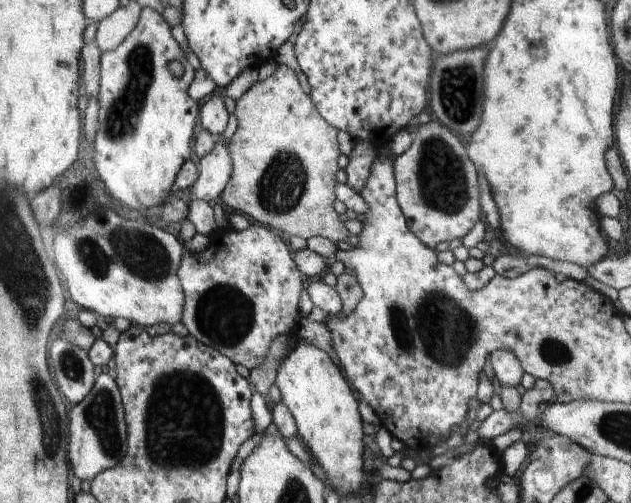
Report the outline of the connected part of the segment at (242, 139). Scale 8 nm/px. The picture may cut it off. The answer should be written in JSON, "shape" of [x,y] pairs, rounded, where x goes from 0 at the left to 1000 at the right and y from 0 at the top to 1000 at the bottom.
{"shape":[[[441,127],[431,149],[418,161],[407,161],[374,199],[371,231],[377,250],[361,286],[369,340],[352,378],[349,404],[395,427],[415,449],[444,455],[453,467],[482,475],[510,469],[550,489],[555,467],[526,412],[532,400],[532,344],[539,336],[537,256],[510,237],[501,207],[479,179],[468,141],[452,127]]]}

